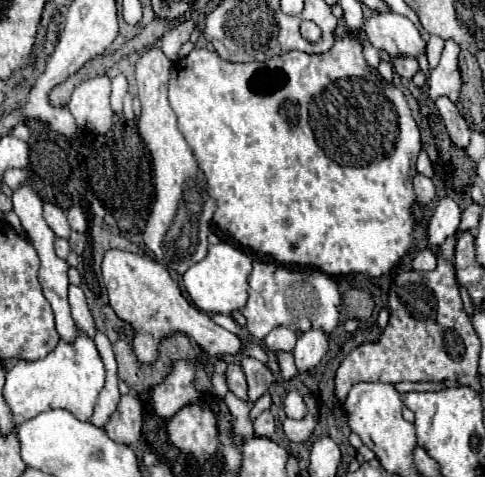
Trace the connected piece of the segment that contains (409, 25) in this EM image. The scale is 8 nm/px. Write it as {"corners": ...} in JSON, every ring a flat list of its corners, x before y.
{"corners":[[374,14,364,22,366,38,376,46,386,50,392,58,418,58,426,52,426,40,420,30,406,16,400,14]]}

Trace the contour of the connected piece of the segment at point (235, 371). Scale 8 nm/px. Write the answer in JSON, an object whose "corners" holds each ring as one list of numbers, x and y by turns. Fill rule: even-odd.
{"corners":[[230,362,224,378,226,378,226,384,228,384,230,392,234,392,242,400,248,400,248,392,246,392,248,386,246,386,246,378,244,378,244,372,242,372,242,366,240,364]]}

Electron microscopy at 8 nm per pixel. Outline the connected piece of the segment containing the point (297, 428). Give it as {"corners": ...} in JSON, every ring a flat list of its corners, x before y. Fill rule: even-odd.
{"corners":[[306,394,304,396,304,402,308,406,308,412,302,420,290,420,286,418,284,420,284,432,286,436,292,440,292,442,304,442,312,436,312,430,318,422,318,416,316,416,316,398,312,394]]}

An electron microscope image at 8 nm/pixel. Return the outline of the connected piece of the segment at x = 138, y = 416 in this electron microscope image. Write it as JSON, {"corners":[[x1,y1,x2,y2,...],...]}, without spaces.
{"corners":[[134,394,122,396,118,408,118,418,110,418,104,424,104,432,118,444,134,444,142,430,142,404]]}

